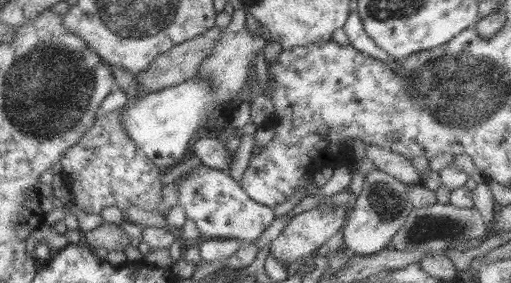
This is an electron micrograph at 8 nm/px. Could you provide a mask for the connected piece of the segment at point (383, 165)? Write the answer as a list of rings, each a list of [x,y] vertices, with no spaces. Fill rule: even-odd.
[[[366,146],[365,153],[366,158],[374,164],[376,170],[394,177],[406,186],[419,184],[420,178],[423,177],[423,173],[414,169],[411,159],[400,155],[400,153],[382,150],[376,146]]]

